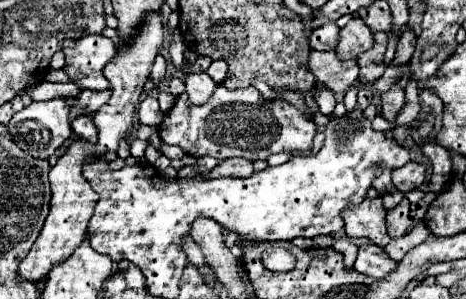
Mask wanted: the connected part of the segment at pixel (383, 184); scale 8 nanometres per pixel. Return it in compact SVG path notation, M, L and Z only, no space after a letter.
M382 169L380 177L372 183L372 187L378 191L378 193L386 193L386 191L396 191L392 181L390 181L390 169Z

